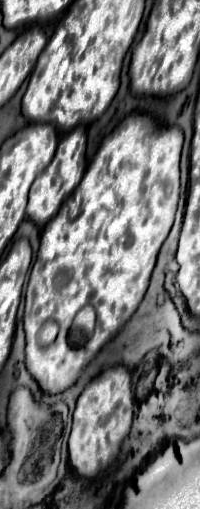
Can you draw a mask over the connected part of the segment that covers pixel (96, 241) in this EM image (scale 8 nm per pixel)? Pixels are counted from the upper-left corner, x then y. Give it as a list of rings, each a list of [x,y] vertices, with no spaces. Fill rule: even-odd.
[[[131,114],[111,132],[111,136],[103,140],[99,152],[91,152],[91,161],[85,155],[87,167],[81,184],[75,188],[71,198],[63,202],[59,214],[43,228],[41,248],[27,284],[23,322],[27,334],[25,366],[45,394],[61,394],[67,388],[71,388],[81,376],[81,372],[87,368],[87,364],[99,354],[99,350],[125,326],[125,322],[139,308],[147,292],[149,278],[157,262],[157,254],[173,226],[180,197],[181,146],[183,146],[183,132],[177,126],[159,128],[149,116]],[[59,274],[67,276],[67,282],[61,288],[57,286]],[[87,304],[97,310],[95,332],[85,342],[83,348],[71,348],[67,344],[69,326],[75,314]],[[47,320],[55,320],[59,324],[59,334],[53,344],[39,346],[37,334]]]

